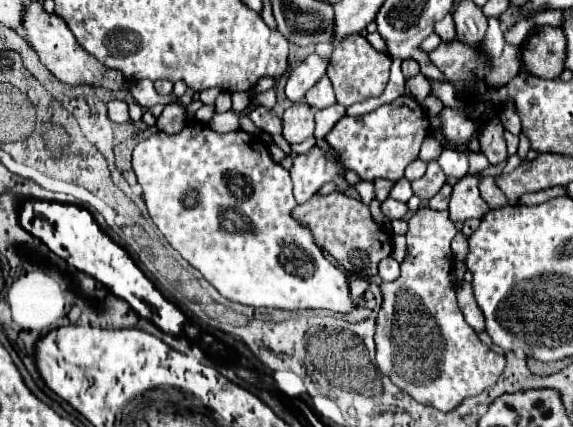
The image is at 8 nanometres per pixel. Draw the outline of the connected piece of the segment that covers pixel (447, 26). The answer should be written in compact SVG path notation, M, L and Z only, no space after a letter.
M444 16L444 20L440 20L438 24L436 24L436 28L434 28L434 32L440 36L440 40L442 42L450 42L454 36L456 36L456 30L454 30L454 20L452 20L452 16Z

